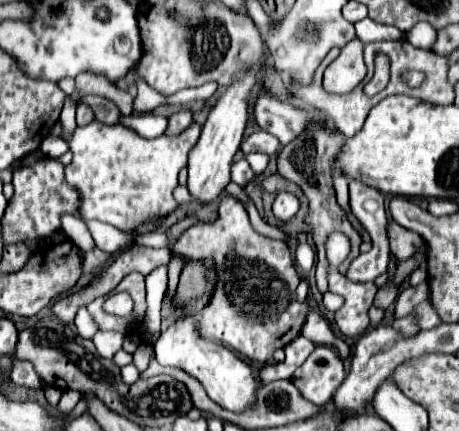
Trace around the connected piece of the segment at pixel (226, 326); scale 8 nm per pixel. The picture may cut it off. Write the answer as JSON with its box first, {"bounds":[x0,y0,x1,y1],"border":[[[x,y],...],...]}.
{"bounds":[171,195,309,363],"border":[[[229,195],[221,197],[217,211],[219,211],[219,217],[217,217],[215,223],[203,223],[203,225],[189,227],[179,237],[179,241],[171,247],[171,251],[181,253],[181,255],[183,253],[185,255],[205,253],[205,257],[215,261],[215,267],[217,267],[217,273],[219,273],[219,285],[217,285],[217,289],[211,297],[209,307],[205,307],[203,313],[201,313],[199,335],[205,337],[205,339],[221,341],[223,345],[231,347],[233,351],[241,353],[243,357],[247,357],[251,361],[265,363],[267,359],[271,359],[271,353],[277,347],[285,347],[287,343],[291,343],[299,335],[301,325],[305,323],[309,307],[307,307],[307,303],[299,303],[295,299],[295,289],[299,285],[299,275],[297,275],[297,269],[295,269],[295,263],[289,255],[287,245],[283,241],[273,241],[269,237],[259,235],[253,229],[245,207],[237,199],[233,199]]]}

